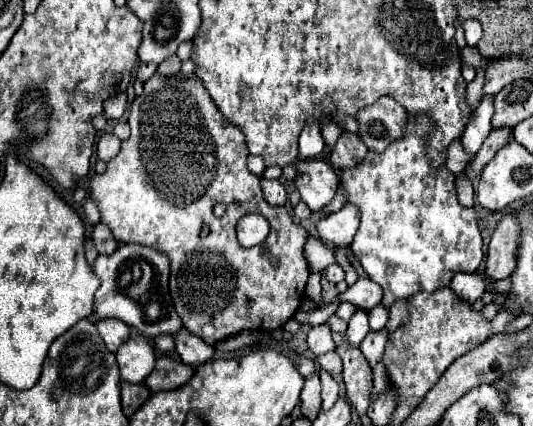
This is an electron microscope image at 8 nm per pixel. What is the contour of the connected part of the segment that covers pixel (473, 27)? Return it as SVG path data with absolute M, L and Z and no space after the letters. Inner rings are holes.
M464 20L464 22L462 22L462 28L464 28L464 32L466 32L466 42L468 42L468 46L476 46L478 40L480 40L480 36L482 36L482 26L480 26L480 22L478 22L478 20Z

